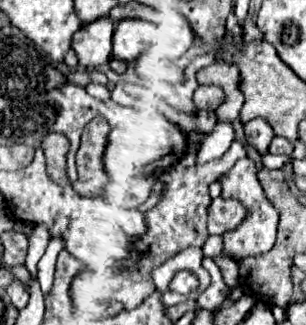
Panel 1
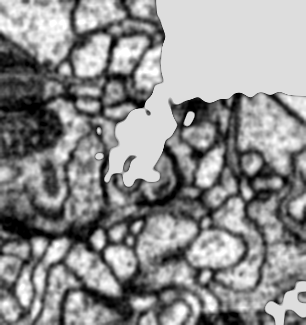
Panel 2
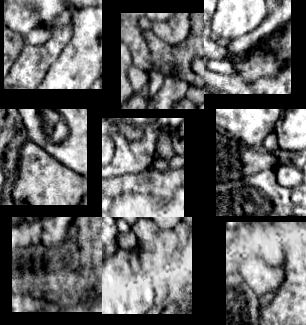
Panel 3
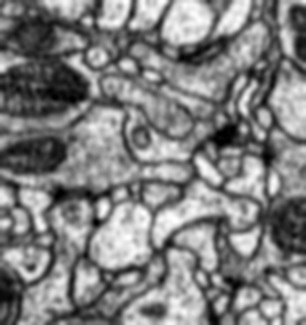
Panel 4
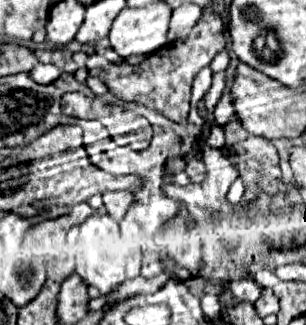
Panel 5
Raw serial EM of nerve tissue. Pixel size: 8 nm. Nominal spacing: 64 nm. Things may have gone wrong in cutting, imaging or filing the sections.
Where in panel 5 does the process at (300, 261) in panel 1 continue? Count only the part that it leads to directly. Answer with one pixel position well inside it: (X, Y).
(287, 273)

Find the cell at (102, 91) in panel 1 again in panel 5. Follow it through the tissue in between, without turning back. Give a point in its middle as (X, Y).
(45, 73)

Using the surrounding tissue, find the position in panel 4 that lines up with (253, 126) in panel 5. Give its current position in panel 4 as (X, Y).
(294, 129)

